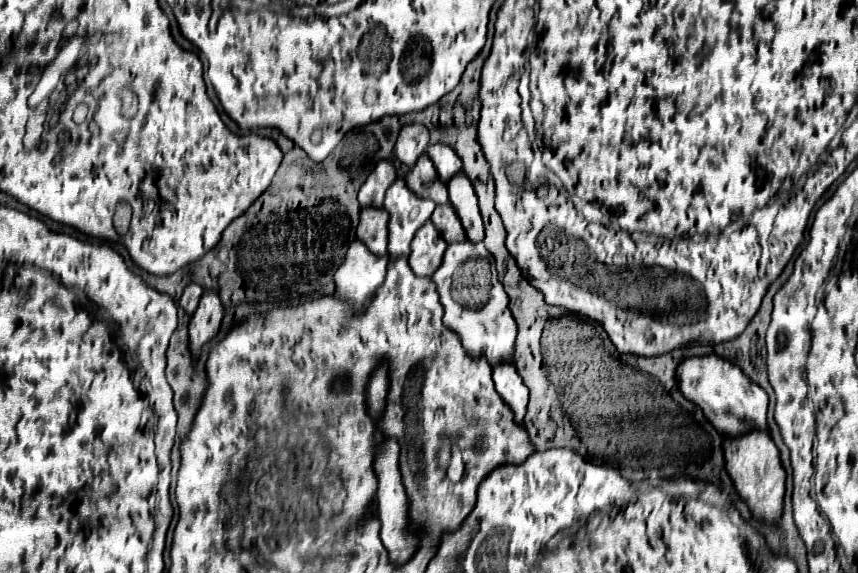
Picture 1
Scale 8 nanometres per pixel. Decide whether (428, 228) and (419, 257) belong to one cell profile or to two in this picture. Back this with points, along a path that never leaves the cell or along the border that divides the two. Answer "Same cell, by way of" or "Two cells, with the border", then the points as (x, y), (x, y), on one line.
Same cell, by way of (422, 233)

